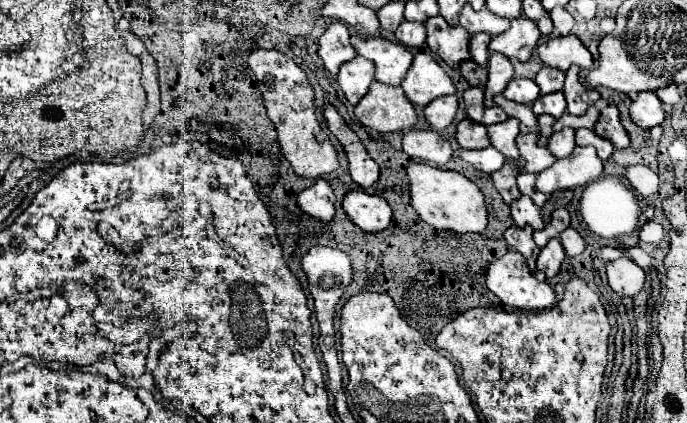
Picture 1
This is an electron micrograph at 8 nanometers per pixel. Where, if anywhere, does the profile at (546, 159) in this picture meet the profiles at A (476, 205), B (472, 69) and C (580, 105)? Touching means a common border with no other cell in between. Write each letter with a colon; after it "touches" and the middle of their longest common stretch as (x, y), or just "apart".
A: apart
B: apart
C: apart

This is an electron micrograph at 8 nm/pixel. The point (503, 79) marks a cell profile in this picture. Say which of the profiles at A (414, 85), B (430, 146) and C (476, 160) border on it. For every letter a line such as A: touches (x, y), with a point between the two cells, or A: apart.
A: apart
B: apart
C: apart

